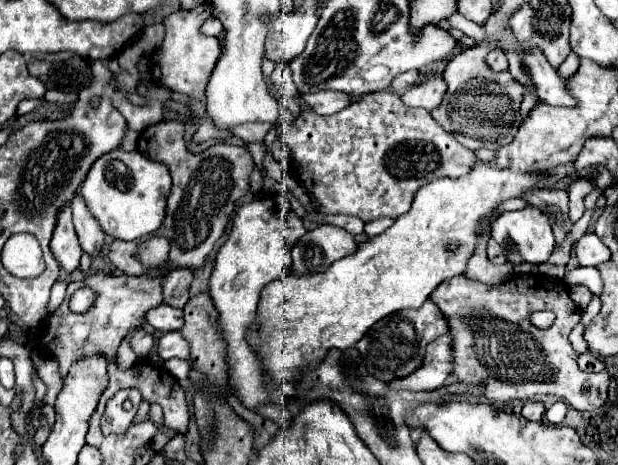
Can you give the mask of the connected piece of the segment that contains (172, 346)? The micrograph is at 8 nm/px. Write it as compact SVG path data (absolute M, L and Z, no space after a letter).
M166 332L166 334L162 334L160 340L158 340L156 352L158 352L158 356L162 360L170 360L170 358L190 360L188 342L184 340L184 336L180 332Z

